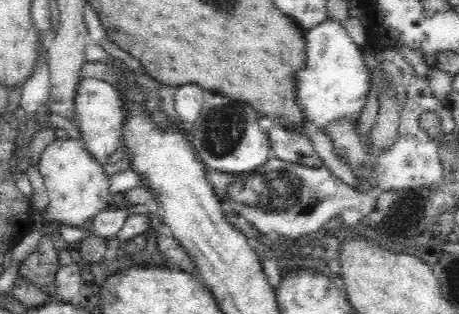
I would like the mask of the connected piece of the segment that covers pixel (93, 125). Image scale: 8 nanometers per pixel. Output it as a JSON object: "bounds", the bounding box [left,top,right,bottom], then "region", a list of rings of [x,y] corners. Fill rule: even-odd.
{"bounds":[73,77,124,164],"region":[[[82,77],[75,87],[75,110],[73,122],[79,128],[80,142],[84,149],[101,164],[114,164],[124,159],[124,150],[120,144],[120,128],[122,127],[122,102],[116,89],[107,82],[93,77]]]}

